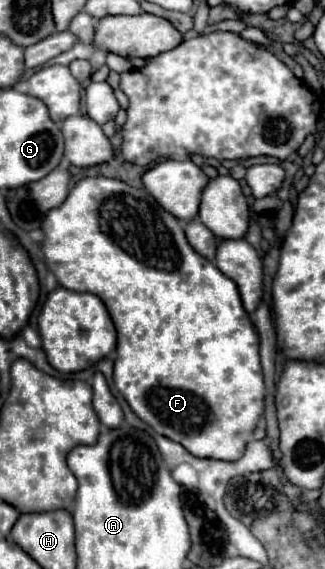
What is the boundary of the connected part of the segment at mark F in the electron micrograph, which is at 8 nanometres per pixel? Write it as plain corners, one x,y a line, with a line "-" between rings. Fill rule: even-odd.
104,176
80,180
70,190
64,204
60,204
58,208
54,208
46,214
46,218
42,222
42,230
46,236
42,242
42,252
44,252
48,268
56,276
58,284
68,290
92,292
92,294
100,296
110,312
110,318
114,314
114,326
118,330
114,384
120,390
120,394
126,398
126,402
130,404
134,414
140,420
144,420
146,424
150,424
154,428
154,432
158,432
162,436
170,436
170,440
178,440
178,444
182,444
192,456
198,456
198,458
206,456
206,458
214,458
214,460
238,460
238,456
242,456
242,452
246,450
246,444
250,442
252,432
264,414
264,378
262,378
262,364
260,364
260,338
248,318
248,312
242,306
236,284
228,276
218,272
218,268
210,260
206,260
204,256
194,252
194,248
188,244
188,240
184,236
184,228
178,218
174,218
170,212
166,212
144,188
142,190
132,188
132,186
124,184
122,180
104,178

